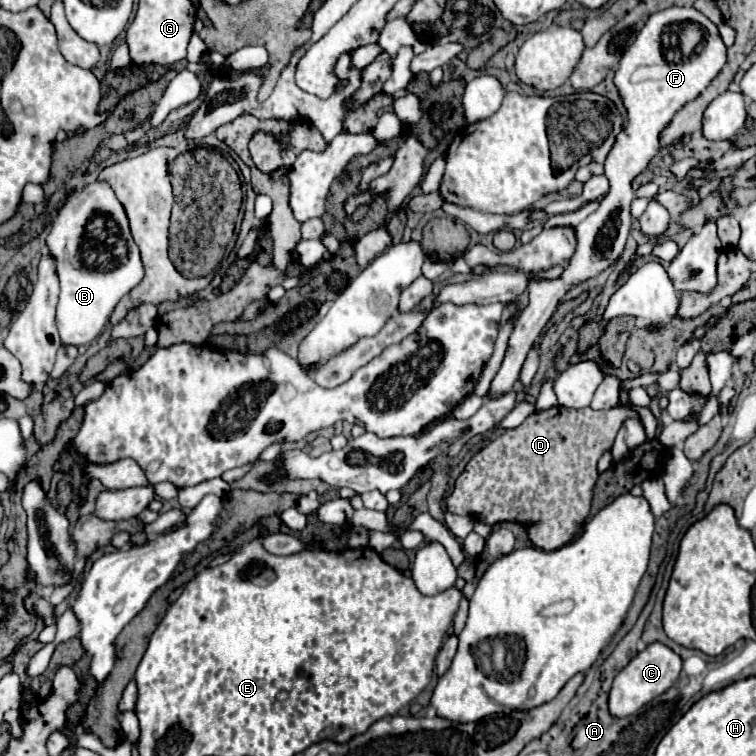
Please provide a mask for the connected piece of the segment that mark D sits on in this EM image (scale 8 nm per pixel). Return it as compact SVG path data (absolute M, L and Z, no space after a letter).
M616 405L606 411L594 411L590 407L552 407L536 411L522 425L514 429L504 429L500 437L492 439L486 447L472 455L466 469L458 475L452 493L444 499L446 509L456 515L474 517L476 521L482 521L486 525L498 525L502 521L520 523L526 529L528 539L536 547L546 551L560 549L562 545L572 541L582 521L588 517L592 487L598 479L596 463L602 457L602 453L612 449L614 437L626 419L640 419L640 415L638 411L626 405Z

